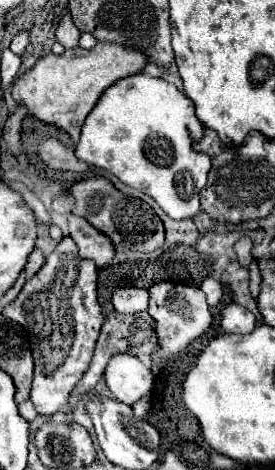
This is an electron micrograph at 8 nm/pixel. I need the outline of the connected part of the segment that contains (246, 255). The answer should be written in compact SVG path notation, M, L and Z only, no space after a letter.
M242 236L236 246L234 246L234 252L236 252L236 260L242 264L242 266L248 266L250 260L252 260L252 248L254 248L254 242L250 236Z

